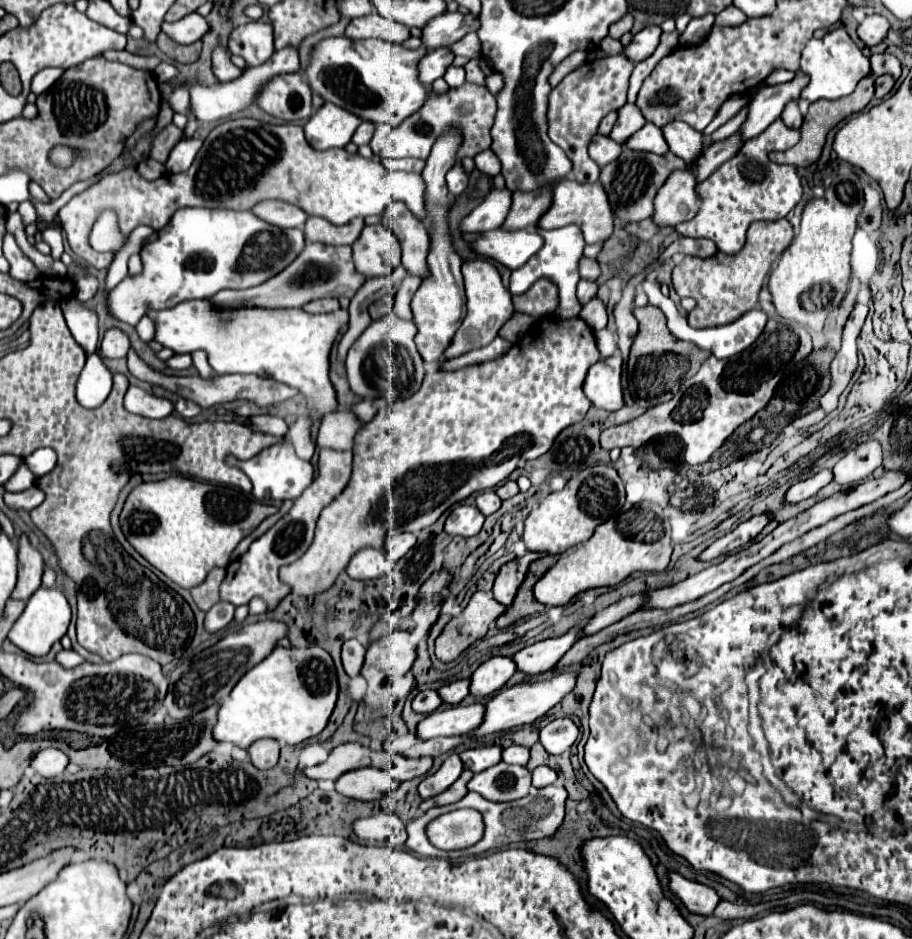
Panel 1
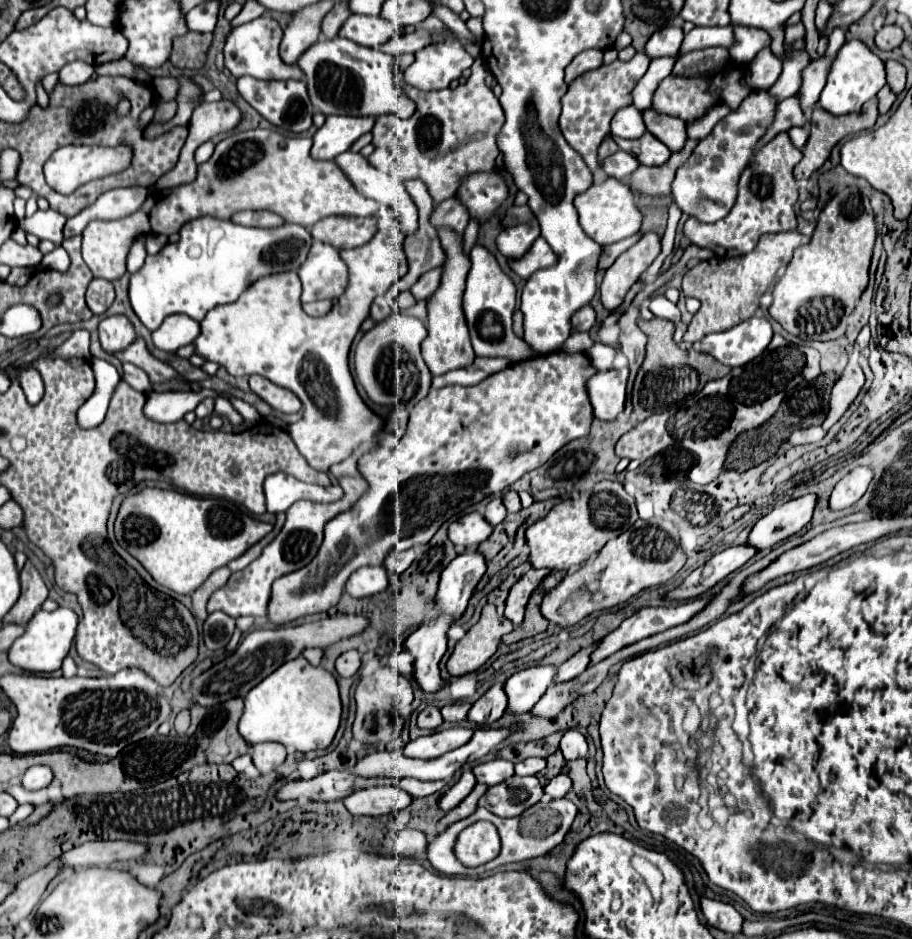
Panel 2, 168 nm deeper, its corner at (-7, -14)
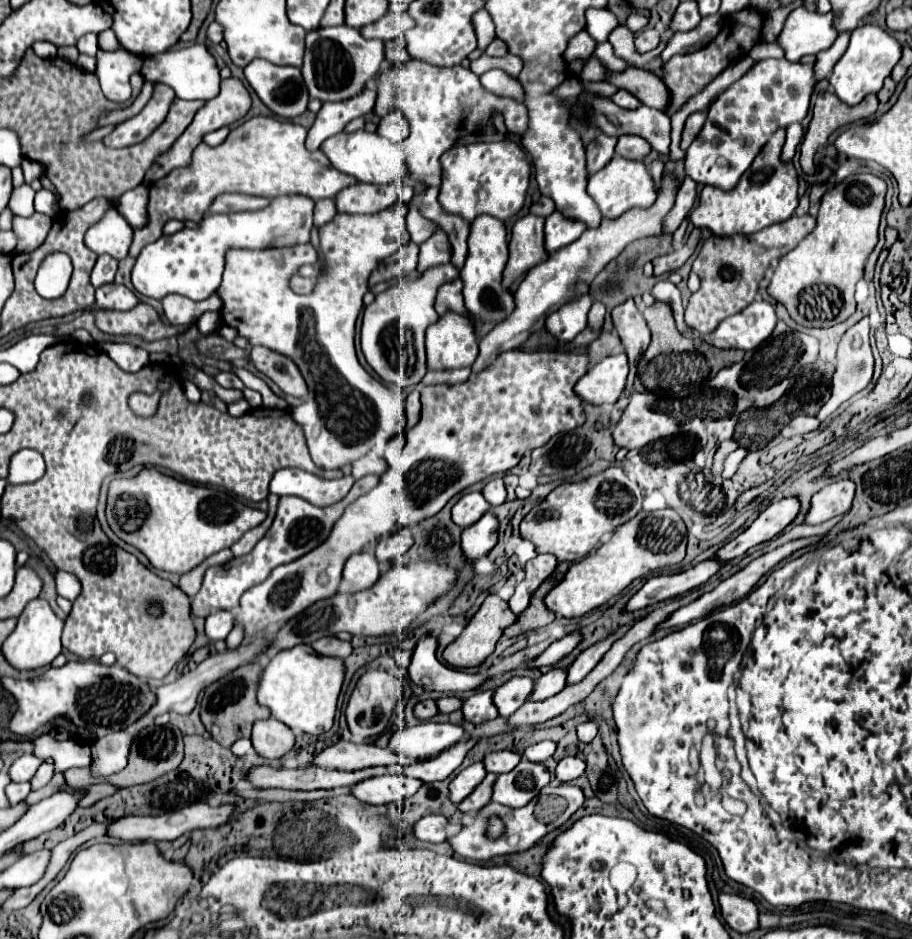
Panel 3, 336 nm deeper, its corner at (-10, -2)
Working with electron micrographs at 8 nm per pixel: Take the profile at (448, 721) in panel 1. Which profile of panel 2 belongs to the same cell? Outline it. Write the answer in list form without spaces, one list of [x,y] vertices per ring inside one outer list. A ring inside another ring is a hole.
[[[463,726],[437,730],[433,734],[411,740],[403,748],[403,754],[409,756],[409,758],[425,758],[425,760],[429,760],[429,758],[441,756],[441,754],[445,754],[449,750],[455,750],[455,748],[467,744],[471,740],[471,736],[473,736],[473,730],[463,728]]]

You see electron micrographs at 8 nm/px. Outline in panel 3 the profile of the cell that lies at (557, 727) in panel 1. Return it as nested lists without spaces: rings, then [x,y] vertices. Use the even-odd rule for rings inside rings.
[[[592,720],[578,726],[578,740],[580,742],[592,742],[596,738],[596,734],[598,734],[598,726]]]

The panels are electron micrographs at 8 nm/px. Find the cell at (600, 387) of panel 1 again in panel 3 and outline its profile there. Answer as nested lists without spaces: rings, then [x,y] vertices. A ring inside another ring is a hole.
[[[626,354],[606,356],[576,382],[574,390],[584,402],[614,404],[624,390],[626,376],[628,376]]]

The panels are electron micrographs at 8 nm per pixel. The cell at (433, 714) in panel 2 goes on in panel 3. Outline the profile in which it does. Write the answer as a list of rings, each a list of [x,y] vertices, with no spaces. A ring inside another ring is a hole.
[[[422,700],[422,702],[418,702],[414,706],[414,716],[418,720],[428,720],[428,718],[432,718],[436,714],[438,714],[438,708],[436,708],[436,702],[434,700]]]

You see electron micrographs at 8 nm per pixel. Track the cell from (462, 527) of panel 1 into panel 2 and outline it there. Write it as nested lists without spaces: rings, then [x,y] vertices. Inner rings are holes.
[[[467,514],[449,526],[449,540],[459,546],[479,546],[493,532],[493,526],[479,514]]]

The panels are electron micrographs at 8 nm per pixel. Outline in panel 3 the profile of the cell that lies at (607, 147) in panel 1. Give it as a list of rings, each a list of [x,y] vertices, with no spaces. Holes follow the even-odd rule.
[[[620,136],[616,144],[616,154],[630,160],[642,160],[650,154],[650,150],[650,144],[642,136]]]

